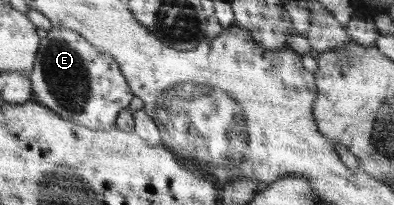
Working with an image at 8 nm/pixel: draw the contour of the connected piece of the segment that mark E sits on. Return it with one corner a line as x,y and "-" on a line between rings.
63,27
52,28
42,39
30,82
32,93
41,104
58,112
63,119
73,120
95,131
114,127
119,113
134,98
115,58
100,52
77,31

